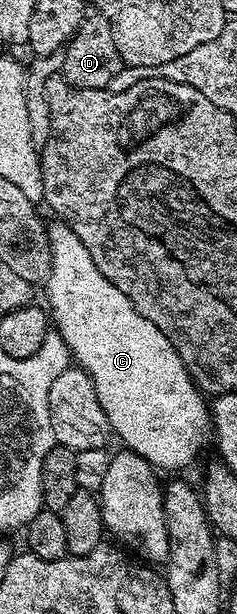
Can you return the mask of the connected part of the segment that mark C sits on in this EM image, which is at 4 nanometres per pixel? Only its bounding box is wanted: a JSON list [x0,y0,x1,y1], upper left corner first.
[43,220,214,472]

